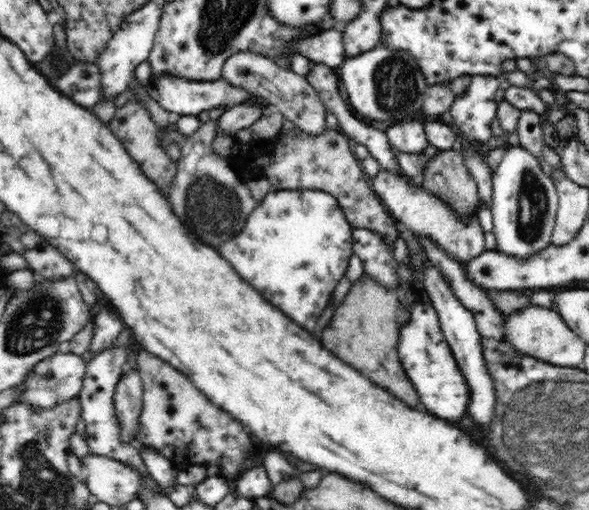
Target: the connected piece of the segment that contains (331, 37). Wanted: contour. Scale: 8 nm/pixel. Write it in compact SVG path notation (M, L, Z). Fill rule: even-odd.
M334 29L323 30L314 38L308 37L298 43L292 43L292 50L312 62L322 60L328 66L338 70L345 58L343 33Z

